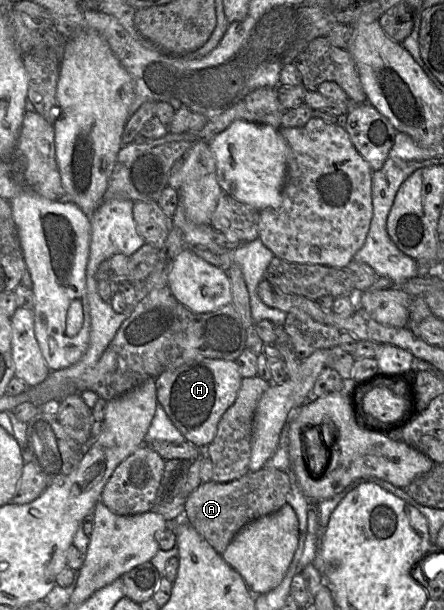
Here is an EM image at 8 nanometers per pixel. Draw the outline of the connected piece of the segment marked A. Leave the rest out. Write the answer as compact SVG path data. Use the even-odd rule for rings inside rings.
M263 467L231 482L201 483L188 496L183 518L222 556L232 539L244 526L277 512L287 504L289 491L290 481L285 472Z

